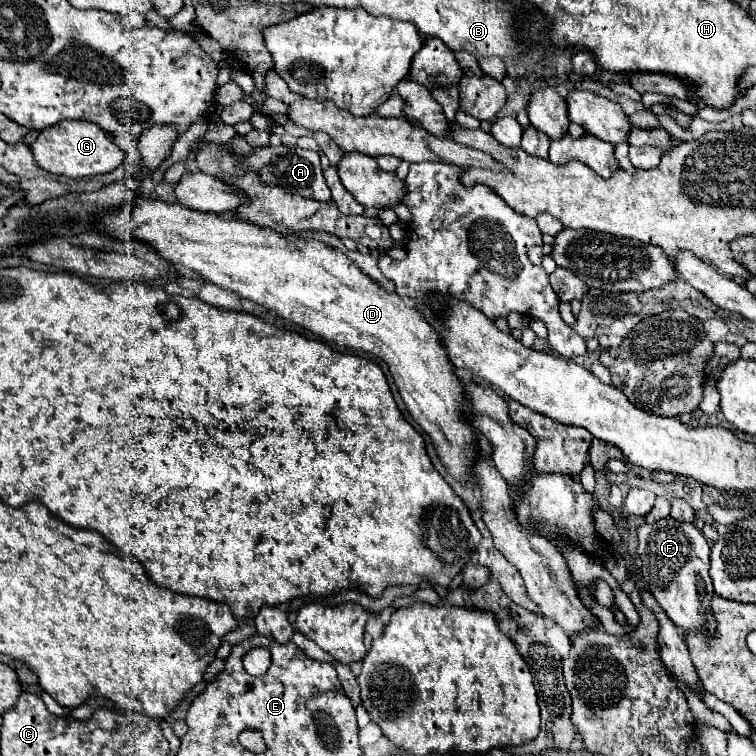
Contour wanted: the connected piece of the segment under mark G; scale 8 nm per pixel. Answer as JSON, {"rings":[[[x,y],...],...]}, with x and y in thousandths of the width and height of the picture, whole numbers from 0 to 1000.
{"rings":[[[81,160],[67,165],[67,171],[54,171],[52,181],[41,192],[41,200],[46,216],[54,224],[91,237],[110,237],[144,229],[163,216],[160,194],[149,189],[134,168],[115,160]]]}

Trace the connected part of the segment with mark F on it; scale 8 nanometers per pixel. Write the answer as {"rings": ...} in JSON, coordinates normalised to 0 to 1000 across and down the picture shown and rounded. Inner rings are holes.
{"rings":[[[877,687],[866,694],[848,694],[843,700],[845,721],[843,734],[848,739],[848,766],[880,806],[882,816],[896,827],[901,837],[925,835],[938,827],[940,843],[946,837],[946,819],[940,816],[940,790],[946,790],[938,763],[938,731],[940,724],[930,705],[917,692],[901,692],[893,687]]]}

